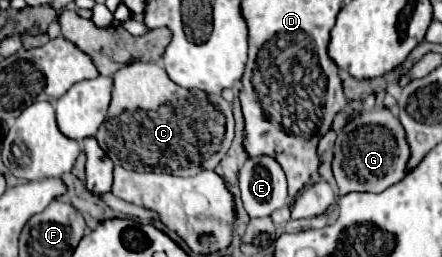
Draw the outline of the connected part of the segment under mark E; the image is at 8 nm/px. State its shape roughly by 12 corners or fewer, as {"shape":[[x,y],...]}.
{"shape":[[271,156],[247,158],[239,172],[251,218],[287,204],[287,180]]}

